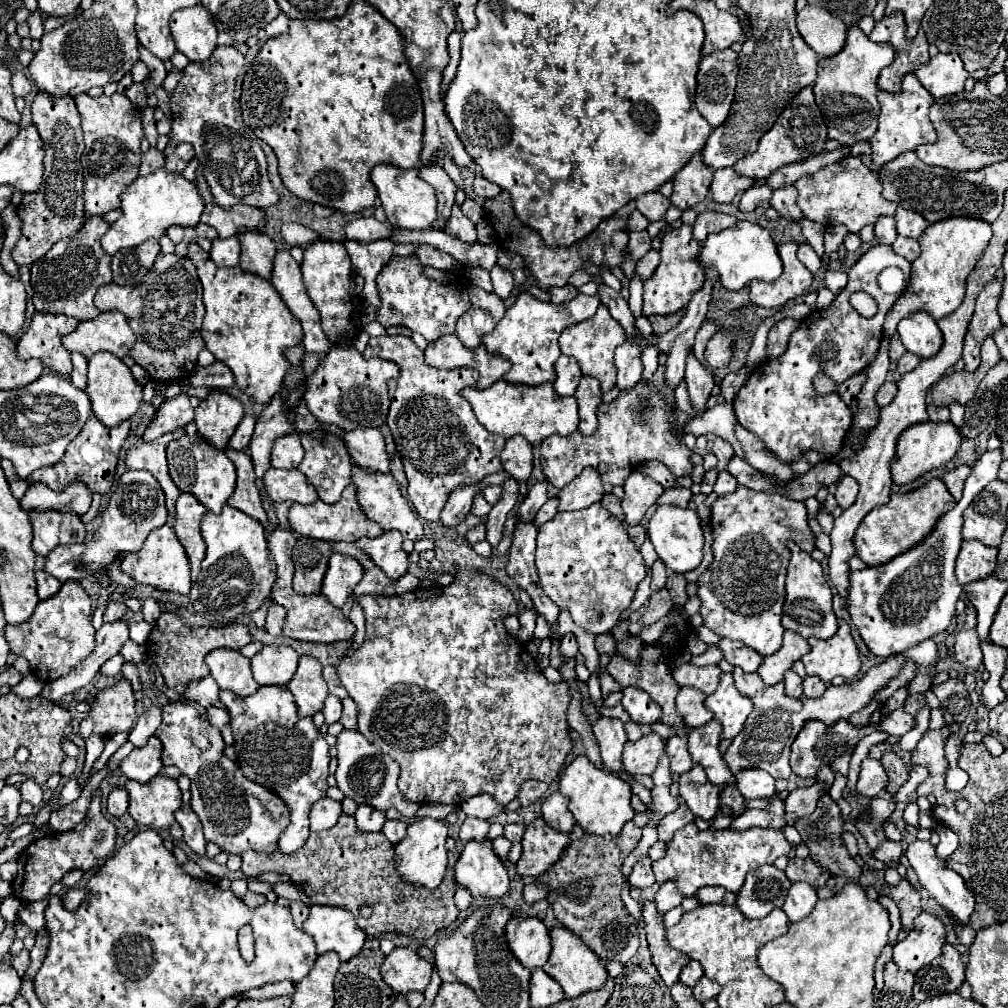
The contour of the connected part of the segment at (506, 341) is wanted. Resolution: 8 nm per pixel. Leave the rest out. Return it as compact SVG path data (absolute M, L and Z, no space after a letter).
M529 293L517 295L513 307L507 309L505 317L499 321L499 325L483 337L483 345L491 355L501 355L511 361L509 373L505 373L505 381L509 383L523 383L523 385L541 385L555 379L555 361L559 359L561 351L557 345L559 333L573 323L585 321L595 315L597 307L601 305L601 297L587 297L579 295L569 303L553 305L553 303L541 303Z

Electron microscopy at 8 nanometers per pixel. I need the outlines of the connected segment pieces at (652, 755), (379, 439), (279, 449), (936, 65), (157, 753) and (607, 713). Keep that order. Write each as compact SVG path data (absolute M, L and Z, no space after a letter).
M649 733L643 739L625 743L623 749L623 765L631 775L651 775L657 767L659 755L663 751L663 741L657 733Z
M367 427L357 431L343 433L345 447L353 457L353 463L363 469L373 469L381 473L389 473L389 457L385 451L385 441L379 429Z
M293 431L285 437L279 437L271 449L271 465L277 469L295 469L303 459L303 447L299 435Z
M939 53L919 71L915 71L915 75L935 99L961 93L965 79L969 77L969 73L963 69L961 57L955 53Z
M151 737L147 741L145 747L141 749L133 749L119 765L121 773L127 779L135 779L139 783L147 783L149 779L153 779L159 769L163 767L161 763L161 753L163 753L163 745L157 737Z
M615 705L615 707L601 707L601 709L599 709L599 713L601 713L603 717L613 717L613 719L621 719L623 723L627 723L627 721L629 721L629 715L625 713L625 709L623 709L621 705Z

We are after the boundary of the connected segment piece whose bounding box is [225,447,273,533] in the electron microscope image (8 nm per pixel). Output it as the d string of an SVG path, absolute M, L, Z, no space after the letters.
M227 447L225 453L237 467L237 487L235 487L235 493L229 497L227 503L233 505L235 509L247 513L249 517L255 517L265 527L265 531L269 533L269 529L273 529L273 525L269 525L269 519L265 517L261 493L255 485L255 471L253 471L251 457L247 453L235 451L231 447Z

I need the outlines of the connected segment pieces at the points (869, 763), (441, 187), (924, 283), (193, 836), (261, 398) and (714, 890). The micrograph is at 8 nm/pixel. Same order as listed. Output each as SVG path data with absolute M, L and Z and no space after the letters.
M867 757L861 765L857 781L857 792L867 797L875 797L881 789L887 787L887 773L879 761Z
M427 165L419 171L419 175L435 189L437 193L437 199L439 199L439 205L437 205L437 211L439 215L447 221L449 213L451 213L451 205L455 203L455 191L457 191L457 185L453 183L453 179L445 173L445 169L441 165Z
M957 217L957 219L945 219L945 221L929 225L927 231L919 237L921 255L913 261L911 281L909 281L905 293L887 313L883 333L895 333L897 323L915 311L925 311L935 321L951 315L963 303L967 277L975 269L975 265L981 259L981 253L987 249L989 241L991 241L991 225L985 221Z
M183 805L177 815L175 815L177 823L183 829L183 841L191 847L191 851L195 855L205 855L205 837L203 837L203 829L201 829L201 821L199 817L193 813L193 809L189 805Z
M189 243L187 257L193 261L203 285L205 317L201 337L205 347L217 361L225 363L233 375L237 387L255 399L255 403L267 405L273 395L279 393L289 363L283 355L285 349L295 347L303 339L301 323L293 317L277 289L267 279L243 271L241 267L217 267L209 253L197 243Z
M703 887L697 891L697 897L701 903L725 903L725 905L735 905L735 895L727 889L721 887Z

